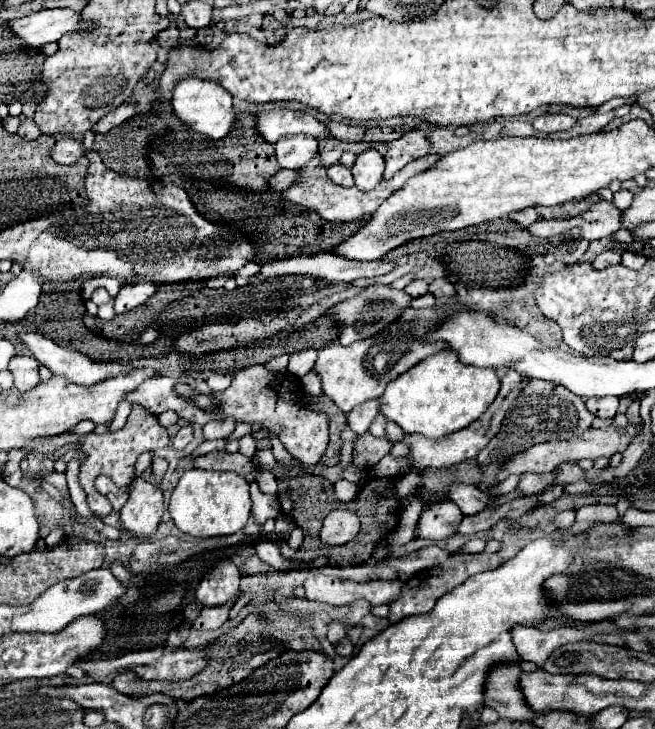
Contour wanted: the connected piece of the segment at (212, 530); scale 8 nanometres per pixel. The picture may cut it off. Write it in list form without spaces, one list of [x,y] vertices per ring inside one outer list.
[[[187,470],[179,478],[171,500],[169,512],[175,526],[195,538],[227,536],[239,532],[251,514],[251,496],[249,482],[235,472],[215,472],[215,470]]]

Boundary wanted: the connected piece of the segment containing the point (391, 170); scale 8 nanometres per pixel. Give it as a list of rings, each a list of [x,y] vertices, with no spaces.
[[[411,130],[397,140],[385,142],[385,146],[387,146],[387,154],[385,154],[387,168],[383,176],[385,180],[391,180],[413,158],[421,158],[431,152],[431,144],[423,130]]]

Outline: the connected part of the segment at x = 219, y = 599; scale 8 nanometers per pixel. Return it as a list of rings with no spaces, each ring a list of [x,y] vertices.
[[[219,562],[197,586],[197,600],[203,606],[223,606],[239,596],[239,568],[231,562]]]

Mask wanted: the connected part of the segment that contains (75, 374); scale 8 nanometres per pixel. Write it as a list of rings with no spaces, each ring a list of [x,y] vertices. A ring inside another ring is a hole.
[[[23,334],[21,342],[31,350],[39,364],[47,366],[53,374],[65,376],[69,382],[75,382],[85,388],[97,386],[117,374],[127,374],[129,370],[135,370],[133,364],[93,360],[87,354],[57,346],[41,334]]]

